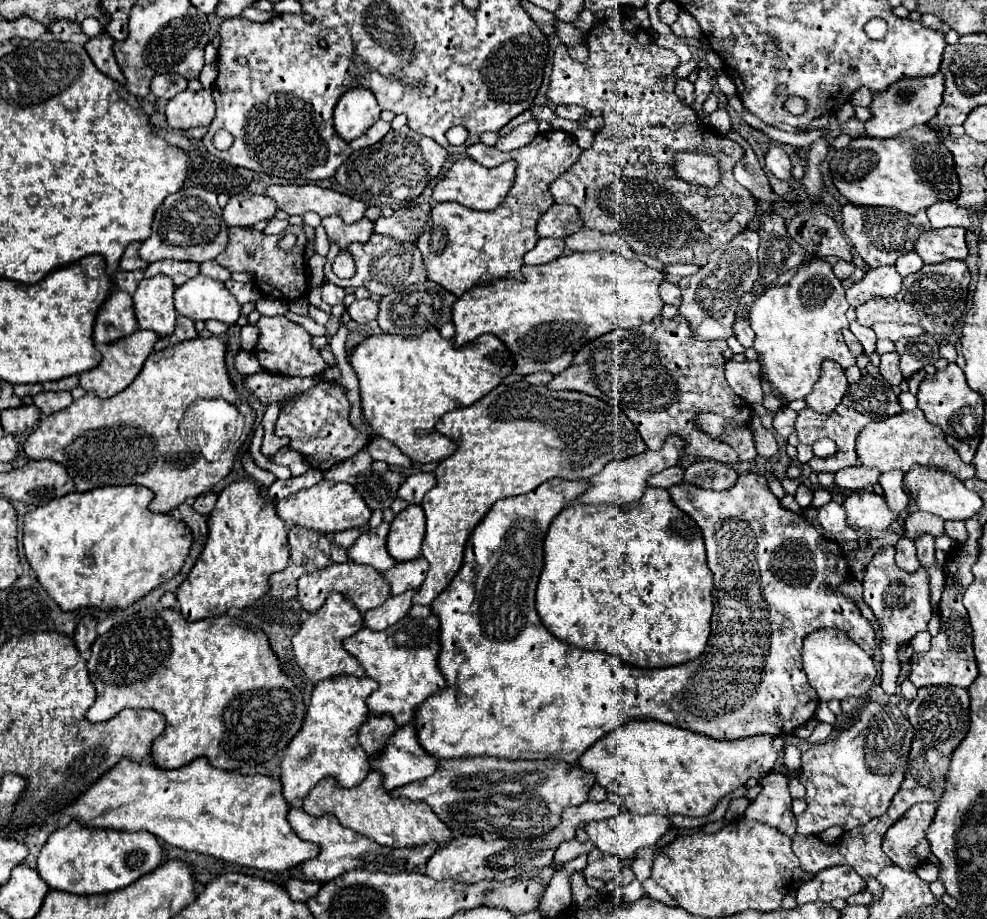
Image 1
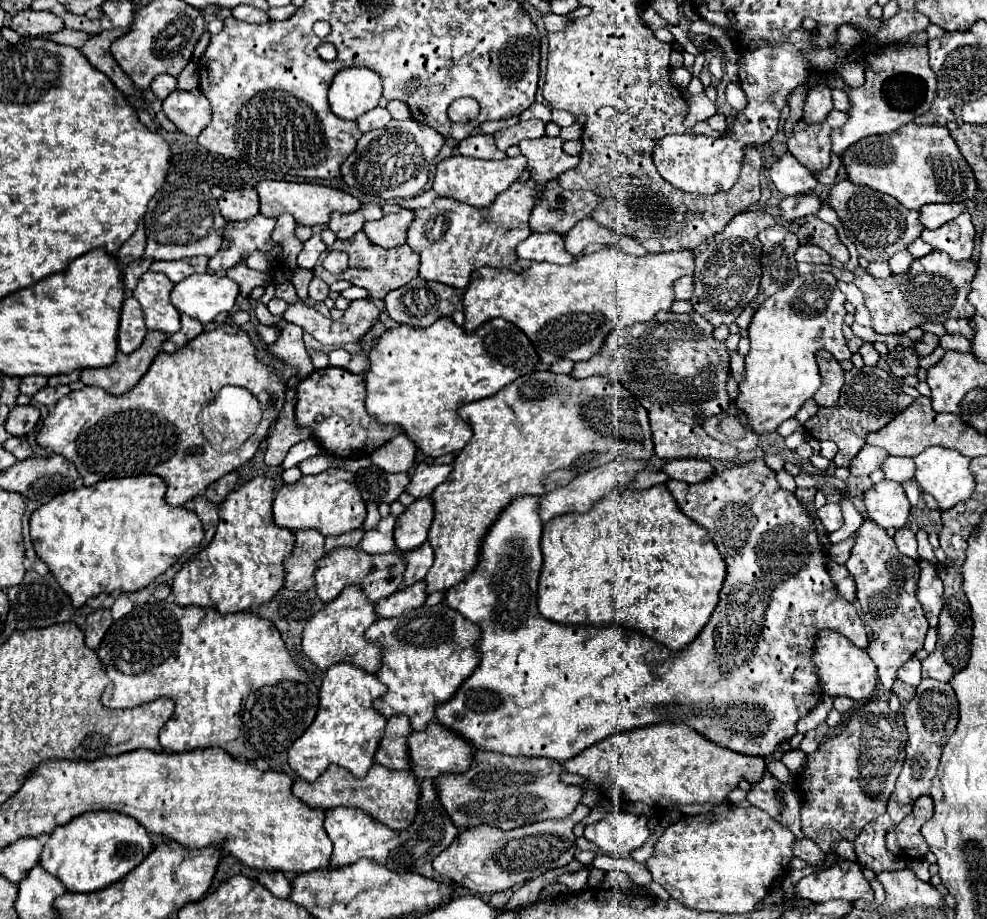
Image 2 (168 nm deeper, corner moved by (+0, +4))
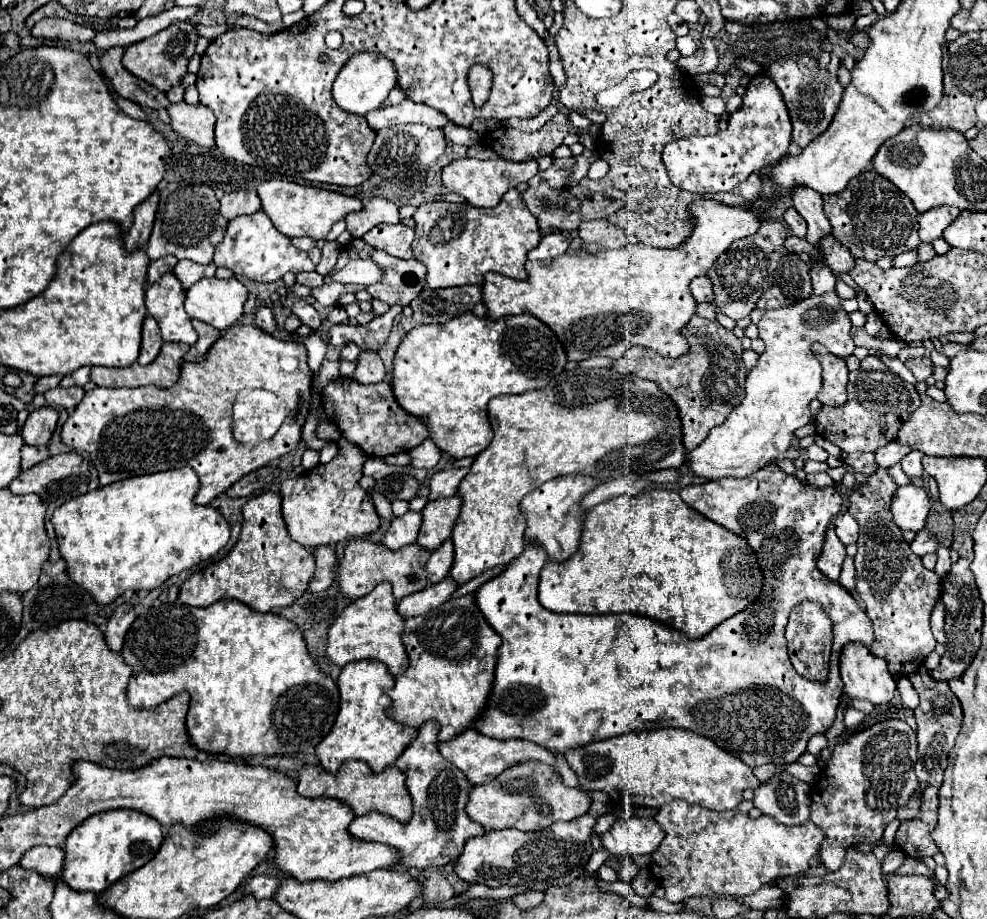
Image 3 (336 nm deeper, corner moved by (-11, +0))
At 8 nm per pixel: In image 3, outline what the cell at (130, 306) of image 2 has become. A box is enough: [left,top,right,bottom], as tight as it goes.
[137,316,163,366]

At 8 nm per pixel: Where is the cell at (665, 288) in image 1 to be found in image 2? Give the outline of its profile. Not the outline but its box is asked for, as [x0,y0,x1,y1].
[674,276,692,300]

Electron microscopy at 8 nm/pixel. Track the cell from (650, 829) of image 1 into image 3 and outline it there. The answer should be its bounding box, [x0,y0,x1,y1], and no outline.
[601,816,665,856]

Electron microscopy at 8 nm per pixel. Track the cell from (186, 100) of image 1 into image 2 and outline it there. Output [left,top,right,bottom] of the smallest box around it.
[162,88,212,136]

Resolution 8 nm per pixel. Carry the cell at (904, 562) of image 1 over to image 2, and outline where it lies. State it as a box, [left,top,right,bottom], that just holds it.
[894,528,918,560]

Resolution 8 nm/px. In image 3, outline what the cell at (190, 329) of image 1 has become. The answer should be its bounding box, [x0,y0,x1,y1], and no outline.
[191,320,221,360]

